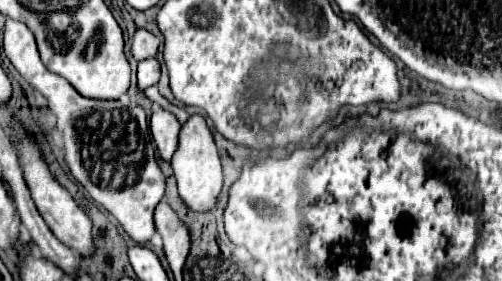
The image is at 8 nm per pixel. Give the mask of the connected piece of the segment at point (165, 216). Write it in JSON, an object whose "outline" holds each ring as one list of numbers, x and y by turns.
{"outline":[[160,201,160,205,156,205,154,225,156,225,156,231,162,235,168,263,184,265,188,249,190,249,190,235,188,235,186,225,178,219,178,215,170,209,166,201]]}

